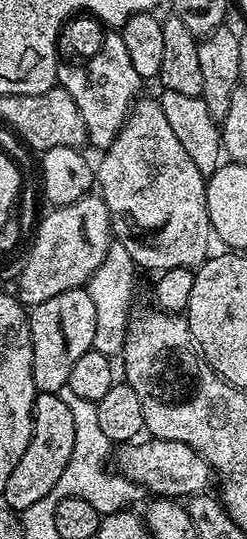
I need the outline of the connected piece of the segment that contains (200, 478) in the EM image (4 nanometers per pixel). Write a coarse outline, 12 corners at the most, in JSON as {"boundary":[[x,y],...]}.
{"boundary":[[180,441],[117,448],[116,467],[151,496],[211,490],[212,468]]}

